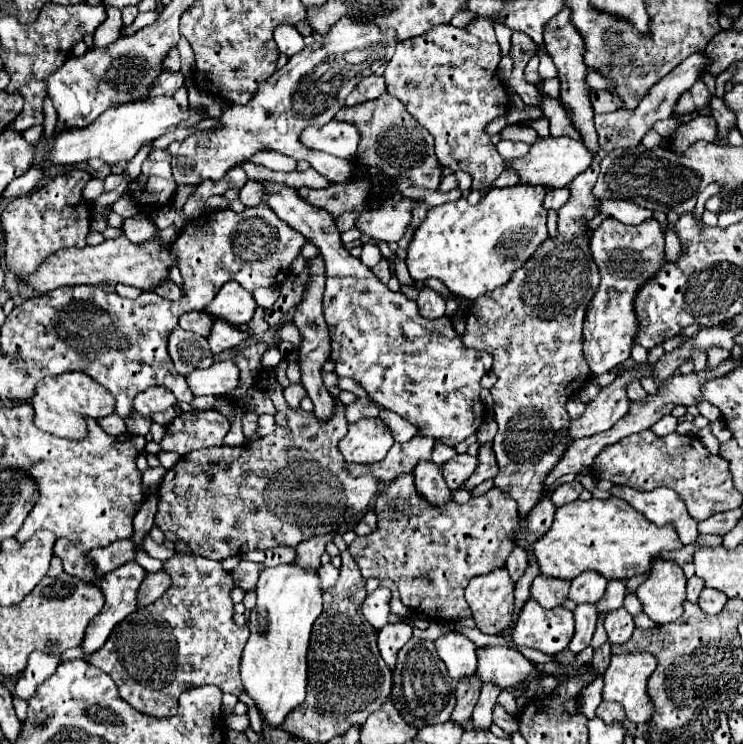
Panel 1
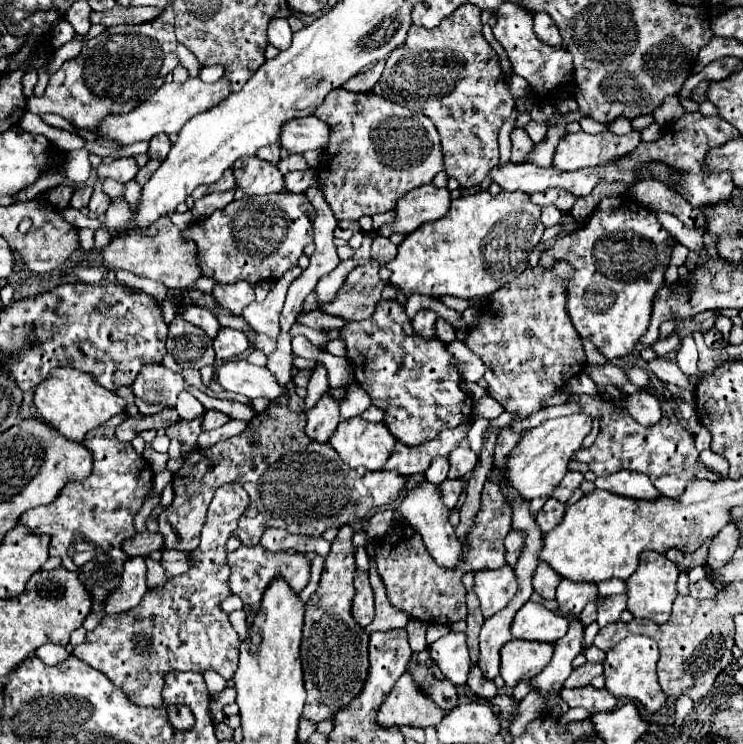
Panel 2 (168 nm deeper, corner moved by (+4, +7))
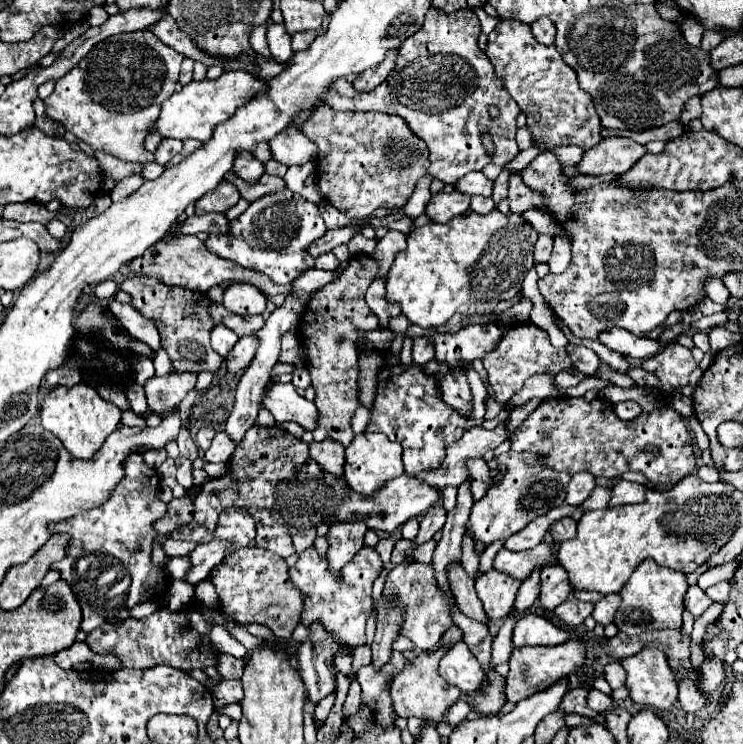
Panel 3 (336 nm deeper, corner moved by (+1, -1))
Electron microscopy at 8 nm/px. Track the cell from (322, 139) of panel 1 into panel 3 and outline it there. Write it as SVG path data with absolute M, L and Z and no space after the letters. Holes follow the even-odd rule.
M285 128L285 132L279 132L273 140L269 140L269 148L273 160L285 166L305 164L317 158L317 146L301 130Z

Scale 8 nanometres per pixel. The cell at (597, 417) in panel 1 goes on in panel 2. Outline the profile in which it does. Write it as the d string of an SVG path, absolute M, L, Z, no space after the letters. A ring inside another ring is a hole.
M580 412L572 416L560 416L542 422L532 428L518 444L518 448L510 454L506 464L506 478L510 484L528 500L536 496L550 496L552 490L560 484L566 474L566 466L572 454L582 446L584 436L592 430L592 416Z

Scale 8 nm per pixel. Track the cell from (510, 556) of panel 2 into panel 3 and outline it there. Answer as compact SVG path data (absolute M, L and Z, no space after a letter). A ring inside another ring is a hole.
M561 504L561 506L557 506L557 508L553 508L551 512L547 512L547 514L543 514L543 516L539 516L537 520L533 520L527 528L523 528L521 532L517 532L517 534L513 534L509 540L505 540L505 548L507 550L513 550L513 552L521 552L521 550L529 550L529 548L535 548L541 540L543 540L543 536L545 536L545 532L547 532L547 528L555 522L555 520L559 520L559 518L563 518L563 516L569 516L571 512L575 512L577 508L575 506L569 506L569 504Z

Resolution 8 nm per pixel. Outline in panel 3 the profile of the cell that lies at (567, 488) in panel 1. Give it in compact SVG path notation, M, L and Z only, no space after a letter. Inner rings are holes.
M577 472L577 474L573 474L571 482L567 486L565 502L571 504L571 506L583 504L591 496L591 492L593 492L595 486L597 486L595 484L595 476L591 472Z

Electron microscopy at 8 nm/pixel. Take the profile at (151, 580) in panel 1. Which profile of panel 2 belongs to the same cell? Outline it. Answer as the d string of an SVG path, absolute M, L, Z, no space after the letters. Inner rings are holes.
M164 550L160 564L162 564L164 572L166 572L166 578L170 580L172 576L184 574L188 570L190 554L188 552L178 552L178 550Z

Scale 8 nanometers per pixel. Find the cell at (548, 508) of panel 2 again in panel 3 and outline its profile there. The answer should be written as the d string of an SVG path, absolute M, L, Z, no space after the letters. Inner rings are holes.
M569 516L557 520L553 526L551 526L551 534L553 534L553 540L555 542L563 542L563 540L571 540L575 538L577 534L577 522Z

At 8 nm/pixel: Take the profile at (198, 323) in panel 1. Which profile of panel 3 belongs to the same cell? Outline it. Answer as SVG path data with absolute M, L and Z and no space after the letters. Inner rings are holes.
M217 326L217 328L213 328L213 332L211 332L211 346L213 346L213 350L219 354L219 356L227 356L227 352L237 344L237 340L239 340L239 336L233 332L233 330L229 330L229 328L225 328L225 326Z

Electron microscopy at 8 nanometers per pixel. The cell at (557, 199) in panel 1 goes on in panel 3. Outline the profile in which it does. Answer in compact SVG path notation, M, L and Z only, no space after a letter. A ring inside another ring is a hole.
M539 236L539 240L535 242L535 264L541 264L541 262L547 262L549 256L551 256L551 248L553 248L553 238L549 236Z

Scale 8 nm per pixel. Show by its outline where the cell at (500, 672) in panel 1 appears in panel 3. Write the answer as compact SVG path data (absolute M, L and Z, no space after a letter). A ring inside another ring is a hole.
M567 640L559 646L533 646L533 648L515 648L509 658L509 674L507 674L507 700L517 704L549 688L551 684L559 682L561 678L569 678L577 674L585 664L585 644L581 640Z

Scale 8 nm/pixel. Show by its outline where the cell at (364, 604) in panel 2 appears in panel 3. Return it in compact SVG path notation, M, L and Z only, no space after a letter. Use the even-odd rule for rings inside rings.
M309 546L305 552L299 554L297 564L289 568L291 582L303 594L305 610L301 614L301 622L307 628L311 624L321 624L327 632L333 634L337 644L345 644L345 648L353 650L357 646L363 646L367 642L365 624L373 606L371 588L381 570L383 562L375 552L375 548L363 546L361 552L357 552L357 556L353 556L353 560L341 568L339 572L341 578L335 578L335 574L329 570L327 558L319 556L315 546Z

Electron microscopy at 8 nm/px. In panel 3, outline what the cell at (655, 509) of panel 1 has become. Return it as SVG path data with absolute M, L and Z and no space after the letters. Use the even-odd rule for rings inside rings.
M621 480L619 484L613 486L611 500L609 500L607 506L615 508L615 506L625 506L625 504L639 504L639 502L645 500L645 492L647 492L645 486Z

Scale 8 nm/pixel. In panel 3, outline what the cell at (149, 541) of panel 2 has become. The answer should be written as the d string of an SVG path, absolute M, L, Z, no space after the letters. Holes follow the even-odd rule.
M167 540L165 544L163 544L163 548L165 548L165 552L167 552L167 556L187 556L189 552L193 552L193 548L195 548L195 544L193 542L181 542L181 540Z

